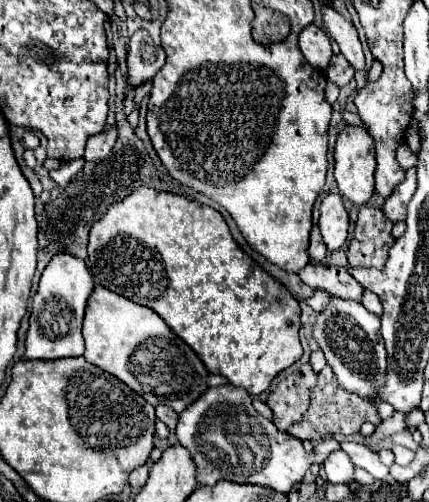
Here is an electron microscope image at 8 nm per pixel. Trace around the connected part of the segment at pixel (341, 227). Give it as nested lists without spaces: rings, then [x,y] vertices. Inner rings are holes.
[[[330,193],[324,197],[324,201],[320,205],[318,227],[322,231],[328,251],[338,251],[344,247],[350,221],[348,221],[348,211],[344,209],[340,195]]]

